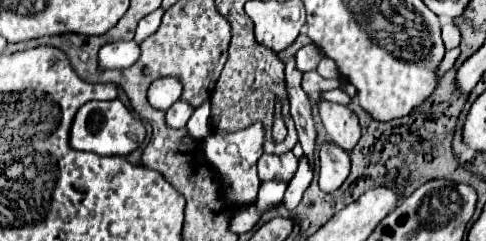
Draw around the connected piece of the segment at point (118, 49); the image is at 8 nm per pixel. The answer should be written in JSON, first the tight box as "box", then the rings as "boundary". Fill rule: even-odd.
{"box":[99,41,139,69],"boundary":[[[117,41],[101,47],[99,69],[127,69],[139,59],[139,45],[135,41]]]}

